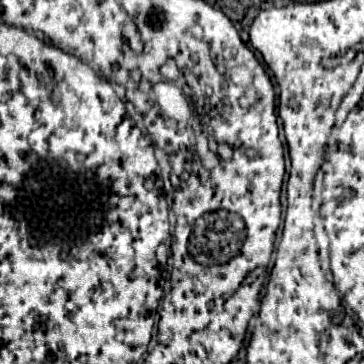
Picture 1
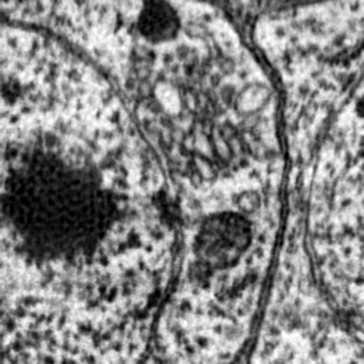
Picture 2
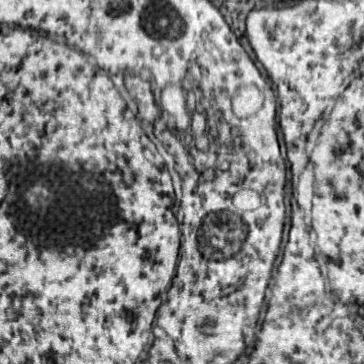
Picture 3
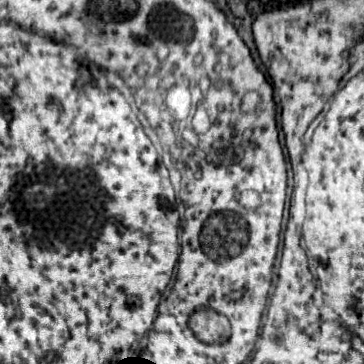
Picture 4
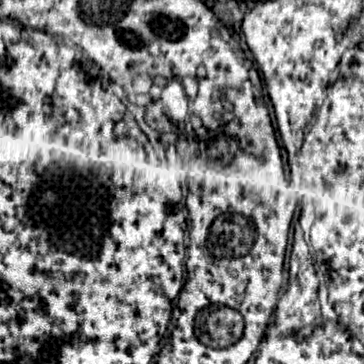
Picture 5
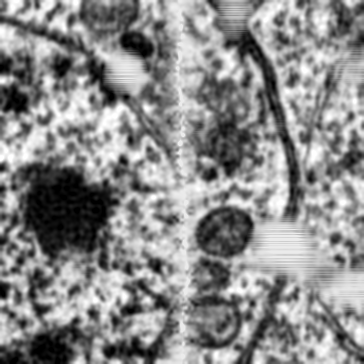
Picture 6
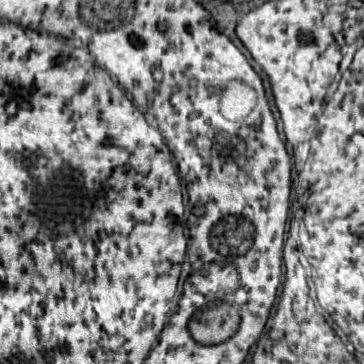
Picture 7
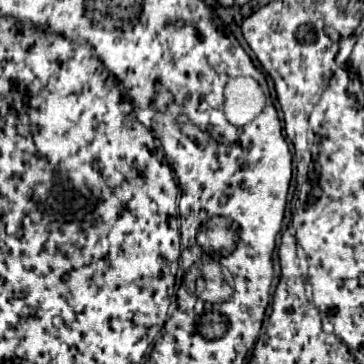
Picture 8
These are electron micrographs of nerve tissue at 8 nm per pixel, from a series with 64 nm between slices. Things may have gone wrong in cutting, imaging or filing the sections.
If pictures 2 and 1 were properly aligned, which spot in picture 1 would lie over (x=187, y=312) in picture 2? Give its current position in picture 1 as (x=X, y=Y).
(x=188, y=311)

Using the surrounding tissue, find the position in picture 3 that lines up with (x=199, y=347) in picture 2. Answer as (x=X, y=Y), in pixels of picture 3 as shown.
(x=195, y=346)

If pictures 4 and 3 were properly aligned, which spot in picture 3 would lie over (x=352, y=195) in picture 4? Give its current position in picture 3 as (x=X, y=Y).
(x=357, y=197)

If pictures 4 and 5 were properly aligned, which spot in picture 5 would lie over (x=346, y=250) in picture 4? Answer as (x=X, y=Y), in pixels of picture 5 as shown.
(x=355, y=249)

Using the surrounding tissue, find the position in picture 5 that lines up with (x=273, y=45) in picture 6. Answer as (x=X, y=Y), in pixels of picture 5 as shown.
(x=266, y=49)

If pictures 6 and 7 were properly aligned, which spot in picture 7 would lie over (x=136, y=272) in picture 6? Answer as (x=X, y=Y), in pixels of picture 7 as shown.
(x=133, y=269)

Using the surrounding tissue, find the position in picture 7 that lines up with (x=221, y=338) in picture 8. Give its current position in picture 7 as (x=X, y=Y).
(x=223, y=334)

